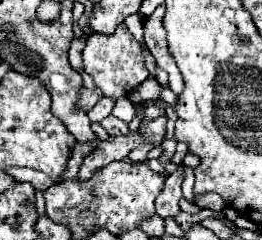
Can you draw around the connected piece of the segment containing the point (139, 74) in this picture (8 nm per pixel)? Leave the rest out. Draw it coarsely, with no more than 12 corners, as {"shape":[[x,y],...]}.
{"shape":[[125,24],[93,34],[83,70],[130,123],[128,93],[149,78]]}

